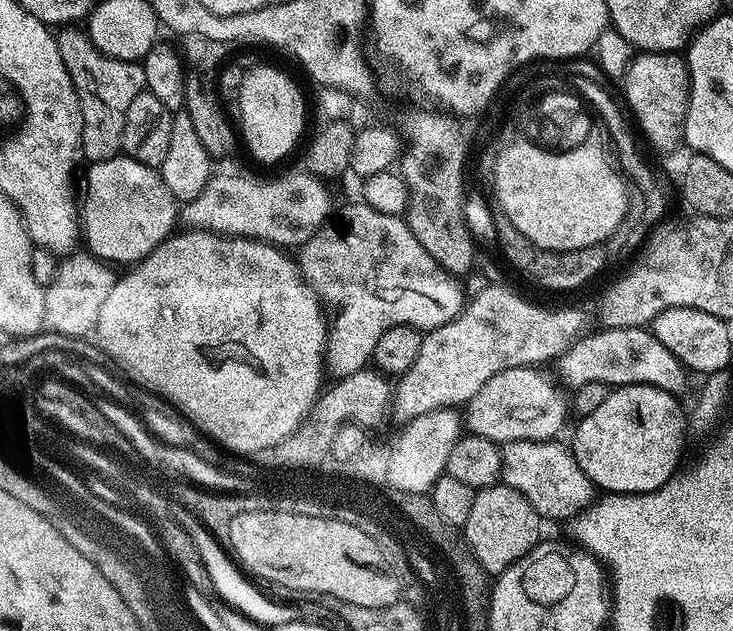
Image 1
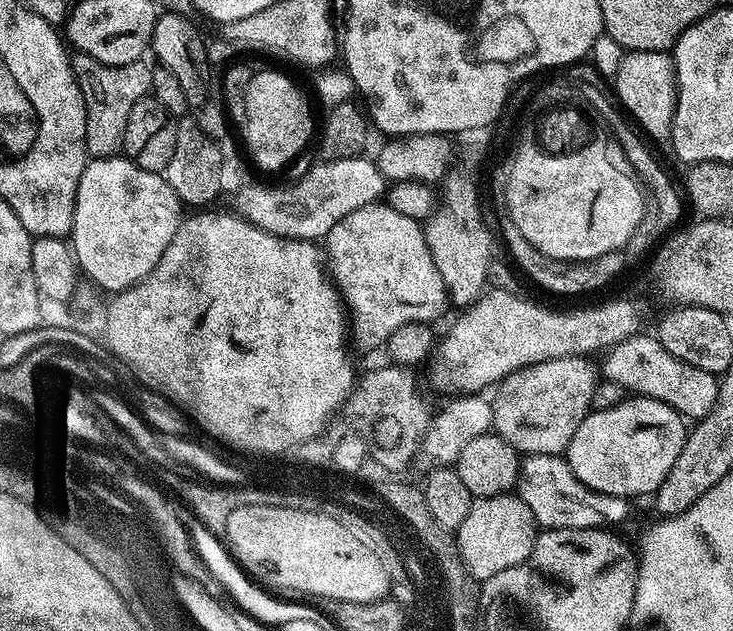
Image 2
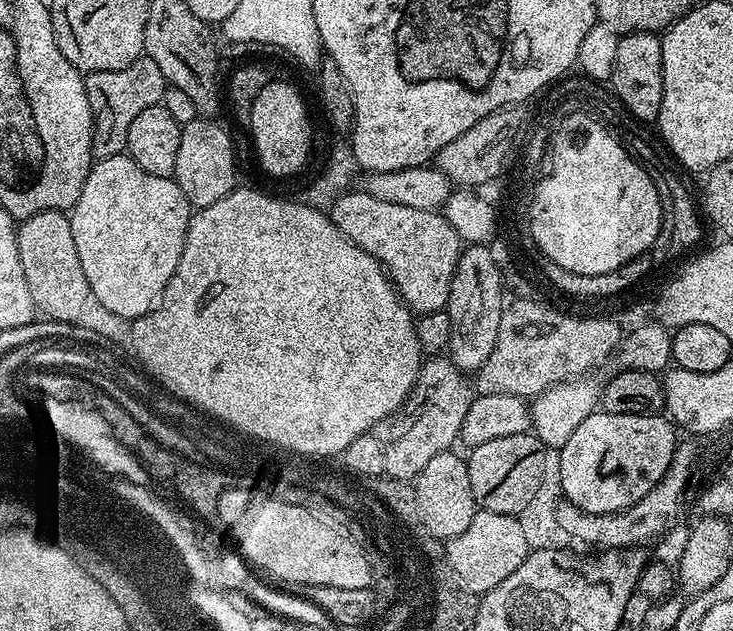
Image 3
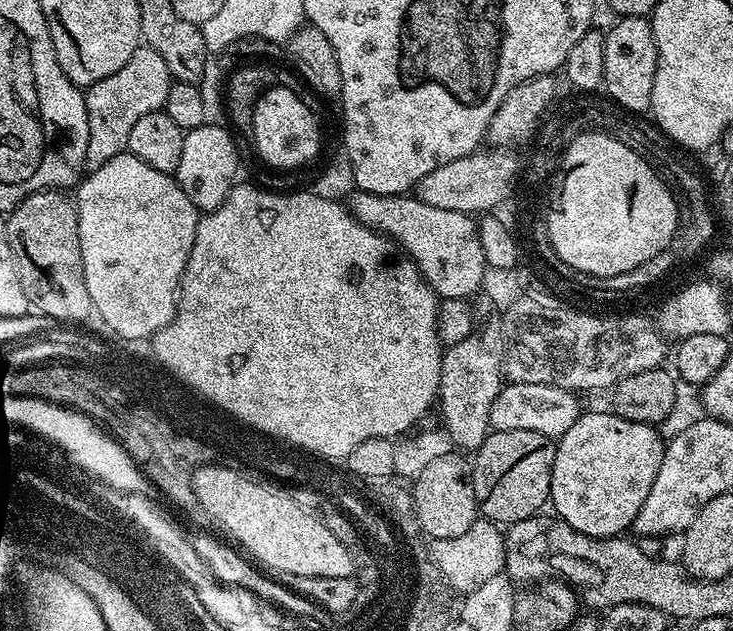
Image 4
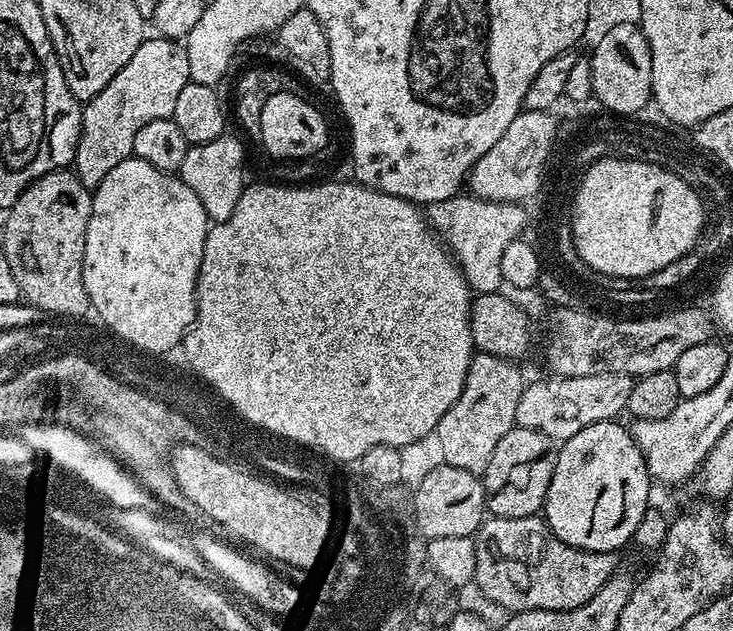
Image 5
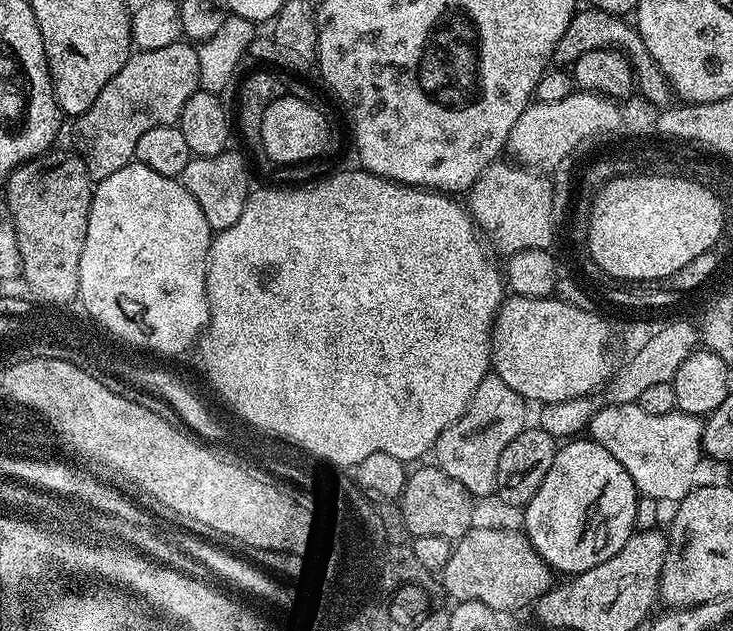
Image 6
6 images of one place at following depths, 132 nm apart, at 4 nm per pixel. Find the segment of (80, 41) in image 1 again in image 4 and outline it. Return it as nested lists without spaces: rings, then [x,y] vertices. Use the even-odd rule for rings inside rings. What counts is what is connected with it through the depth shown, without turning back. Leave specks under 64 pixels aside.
[[[141,46],[134,50],[134,54],[130,54],[130,62],[126,62],[122,70],[114,70],[114,74],[87,85],[84,101],[90,122],[90,142],[86,142],[85,165],[93,169],[110,162],[110,158],[121,156],[128,147],[130,130],[138,118],[163,109],[166,94],[170,94],[173,82],[162,54],[158,50]]]

